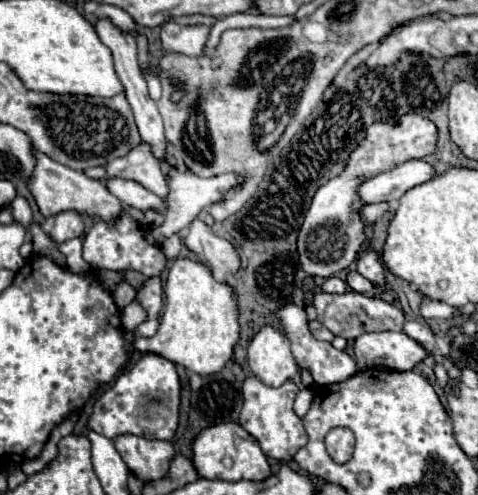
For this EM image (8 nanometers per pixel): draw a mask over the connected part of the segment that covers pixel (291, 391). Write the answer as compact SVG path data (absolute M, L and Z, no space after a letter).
M248 376L242 384L244 404L242 404L240 424L248 434L252 434L260 442L260 446L268 458L288 462L306 444L304 424L292 410L296 394L298 394L298 386L292 380L284 382L278 388L272 388L272 386L266 386L262 380L258 380L256 376Z

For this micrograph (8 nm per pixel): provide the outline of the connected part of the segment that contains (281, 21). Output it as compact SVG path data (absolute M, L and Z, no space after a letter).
M240 12L240 14L232 14L232 16L226 16L222 20L218 20L212 30L210 30L210 36L206 40L206 50L210 48L216 48L218 44L218 38L224 30L228 28L280 28L280 26L288 26L292 24L294 18L290 16L264 16L264 14L252 14L252 12Z

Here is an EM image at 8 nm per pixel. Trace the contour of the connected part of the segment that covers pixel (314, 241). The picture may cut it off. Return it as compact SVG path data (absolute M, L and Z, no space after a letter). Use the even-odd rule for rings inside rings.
M414 112L396 116L394 120L376 120L372 126L368 126L364 140L358 142L358 146L350 152L344 170L320 186L312 198L298 234L298 254L302 268L312 276L322 278L330 278L346 270L360 256L366 242L366 224L360 216L364 202L358 196L358 186L382 172L396 168L398 164L404 164L406 160L432 154L436 150L436 142L438 128L434 122Z

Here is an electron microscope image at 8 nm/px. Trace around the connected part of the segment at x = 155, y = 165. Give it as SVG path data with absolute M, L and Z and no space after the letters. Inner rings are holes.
M140 142L126 156L114 158L110 164L106 164L106 176L122 176L126 180L140 182L162 200L166 200L168 196L168 184L162 172L162 164L154 156L148 142Z

